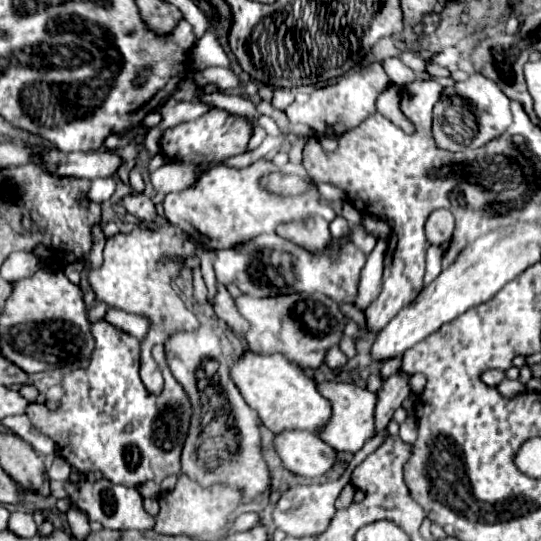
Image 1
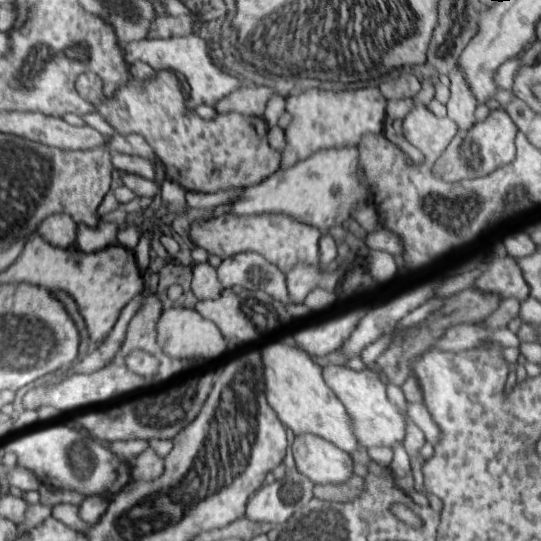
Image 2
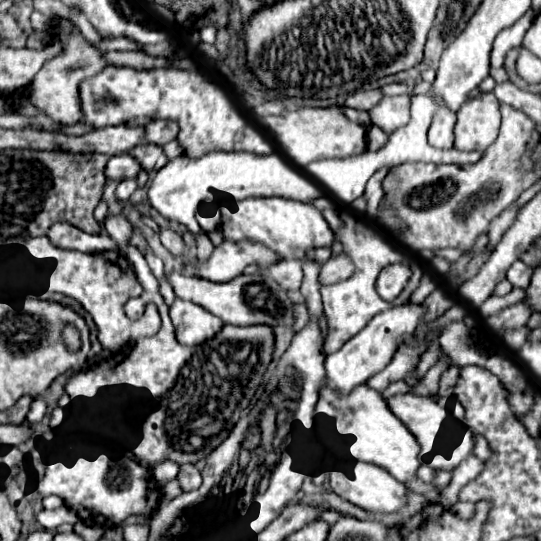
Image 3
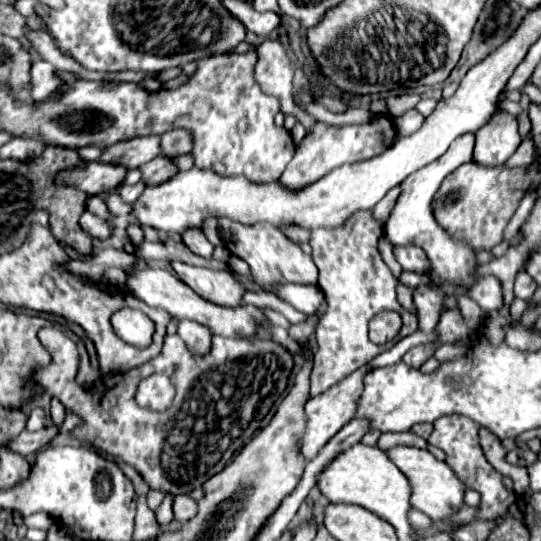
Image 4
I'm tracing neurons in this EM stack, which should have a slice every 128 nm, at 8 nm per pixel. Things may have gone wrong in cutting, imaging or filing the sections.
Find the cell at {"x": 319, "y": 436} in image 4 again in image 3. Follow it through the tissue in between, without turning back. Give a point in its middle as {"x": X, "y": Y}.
{"x": 366, "y": 354}

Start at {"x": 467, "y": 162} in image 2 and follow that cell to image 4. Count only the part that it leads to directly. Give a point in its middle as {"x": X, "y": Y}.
{"x": 498, "y": 139}

